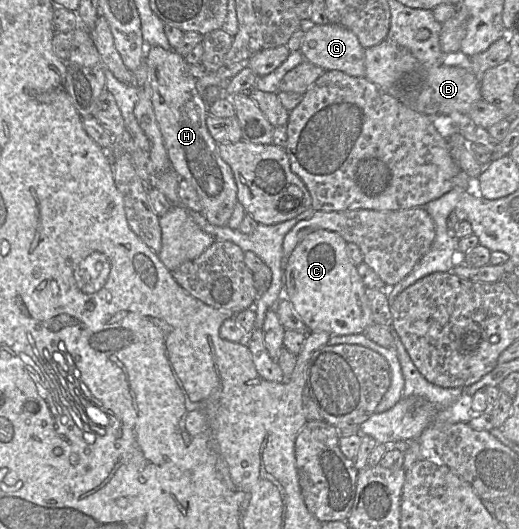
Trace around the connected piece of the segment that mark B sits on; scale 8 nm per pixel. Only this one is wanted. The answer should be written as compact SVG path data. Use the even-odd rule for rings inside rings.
M385 39L364 48L365 78L406 107L425 115L468 114L472 105L481 99L479 78L471 71L455 65L442 64L423 69L417 58L406 48Z

